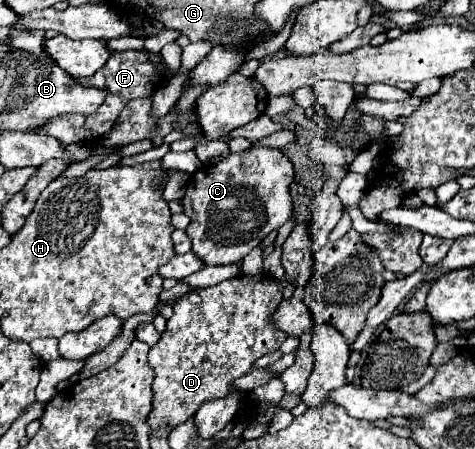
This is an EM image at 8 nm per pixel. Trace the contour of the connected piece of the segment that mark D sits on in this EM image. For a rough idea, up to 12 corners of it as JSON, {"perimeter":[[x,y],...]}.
{"perimeter":[[272,276],[186,294],[148,352],[178,426],[286,340]]}

